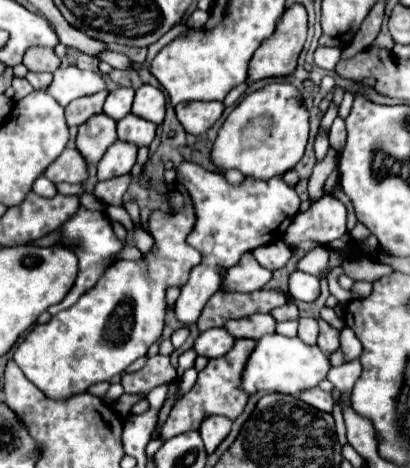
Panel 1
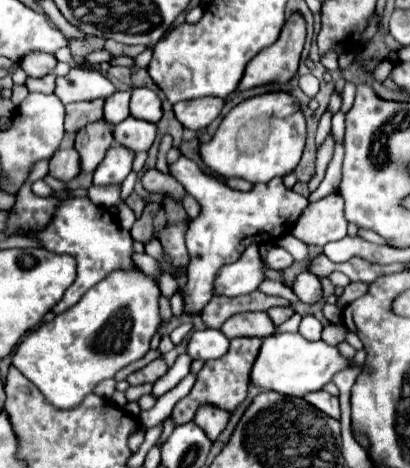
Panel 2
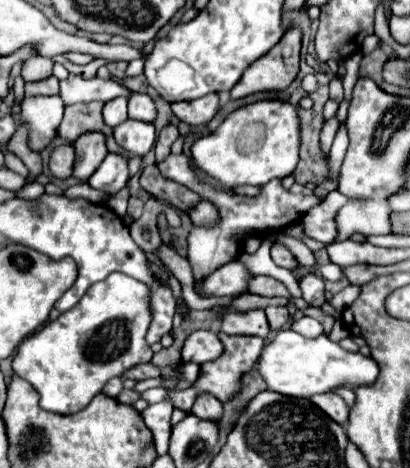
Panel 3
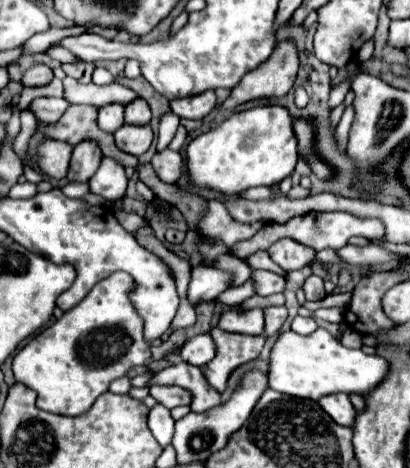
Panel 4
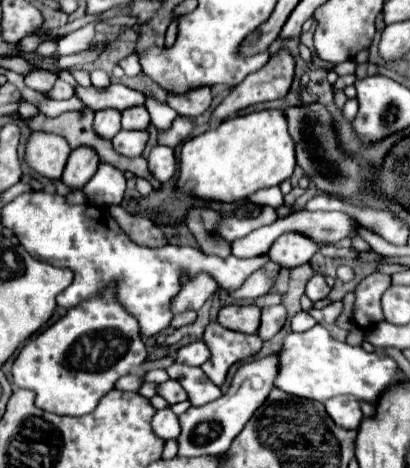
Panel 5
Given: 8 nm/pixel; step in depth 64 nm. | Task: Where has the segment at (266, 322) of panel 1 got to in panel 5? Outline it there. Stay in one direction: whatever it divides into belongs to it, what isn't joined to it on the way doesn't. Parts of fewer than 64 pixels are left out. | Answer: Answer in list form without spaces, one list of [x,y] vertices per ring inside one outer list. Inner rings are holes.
[[[236,304],[224,306],[218,312],[218,322],[228,330],[256,334],[260,326],[260,308],[258,306],[236,306]]]

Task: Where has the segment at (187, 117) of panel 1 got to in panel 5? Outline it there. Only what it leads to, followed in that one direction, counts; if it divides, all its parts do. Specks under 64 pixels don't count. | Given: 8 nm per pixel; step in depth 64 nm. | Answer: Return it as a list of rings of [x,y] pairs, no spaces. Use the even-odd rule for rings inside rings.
[[[196,88],[194,92],[186,92],[184,96],[168,96],[168,106],[174,108],[180,116],[196,118],[206,112],[212,104],[210,88]]]

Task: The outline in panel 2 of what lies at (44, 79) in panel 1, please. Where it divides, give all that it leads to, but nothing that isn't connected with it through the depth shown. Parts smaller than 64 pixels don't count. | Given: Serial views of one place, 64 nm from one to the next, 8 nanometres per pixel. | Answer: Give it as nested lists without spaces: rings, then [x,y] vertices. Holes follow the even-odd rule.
[[[46,74],[46,76],[40,76],[40,78],[28,78],[26,86],[28,86],[30,92],[52,94],[54,92],[54,80],[56,80],[54,74]]]

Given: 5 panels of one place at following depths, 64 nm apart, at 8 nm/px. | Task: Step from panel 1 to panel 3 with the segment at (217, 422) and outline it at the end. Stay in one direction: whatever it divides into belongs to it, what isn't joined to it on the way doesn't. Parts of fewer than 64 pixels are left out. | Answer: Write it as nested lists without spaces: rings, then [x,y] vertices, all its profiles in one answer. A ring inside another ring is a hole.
[[[200,396],[200,400],[196,400],[192,414],[200,420],[208,420],[208,422],[220,422],[222,420],[222,404],[214,398],[214,396]]]

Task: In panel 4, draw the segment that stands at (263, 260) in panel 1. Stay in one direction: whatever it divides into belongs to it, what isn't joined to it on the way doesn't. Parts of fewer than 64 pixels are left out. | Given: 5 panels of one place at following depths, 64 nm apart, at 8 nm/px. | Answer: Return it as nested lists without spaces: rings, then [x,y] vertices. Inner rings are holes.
[[[284,238],[284,240],[276,242],[276,244],[272,244],[268,248],[268,254],[286,272],[300,270],[302,266],[310,264],[314,260],[314,256],[316,256],[316,252],[312,248],[302,246],[302,244],[294,242],[294,240],[290,240],[290,238]]]

